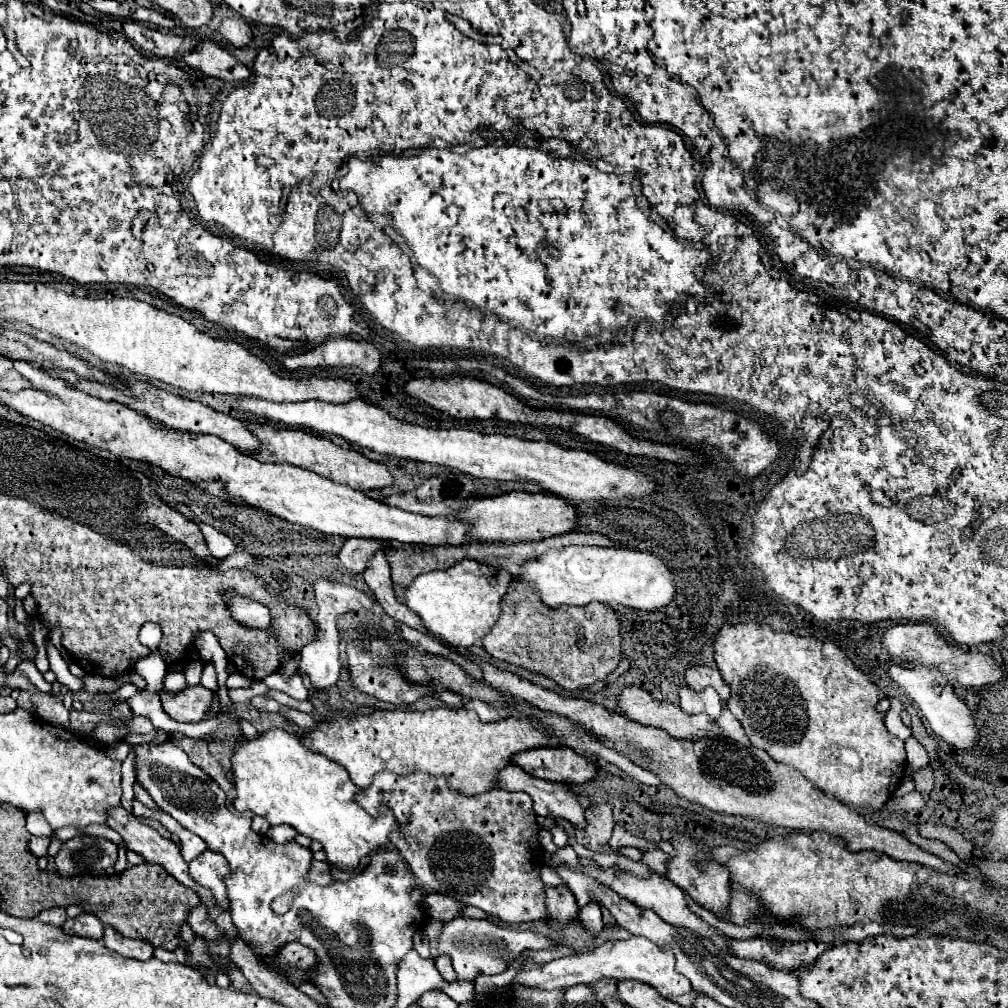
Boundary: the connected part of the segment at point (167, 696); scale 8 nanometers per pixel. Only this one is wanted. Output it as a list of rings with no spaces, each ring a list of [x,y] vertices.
[[[186,686],[182,692],[172,694],[162,690],[160,700],[164,712],[176,722],[200,722],[212,702],[212,692],[204,686]]]

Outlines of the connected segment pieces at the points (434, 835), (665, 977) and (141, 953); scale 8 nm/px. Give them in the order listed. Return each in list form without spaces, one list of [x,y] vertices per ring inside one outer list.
[[[380,772],[370,788],[356,794],[356,802],[370,816],[378,816],[382,806],[394,812],[400,834],[408,844],[404,860],[420,884],[466,906],[476,906],[506,924],[548,918],[544,882],[540,880],[544,850],[538,842],[532,798],[526,792],[494,788],[484,794],[466,796],[448,788],[444,776],[430,776],[426,772],[396,776]]]
[[[632,936],[630,940],[608,940],[606,944],[594,948],[592,952],[580,952],[572,956],[564,956],[558,960],[552,960],[548,964],[534,964],[528,958],[530,950],[524,950],[524,964],[522,970],[512,980],[514,986],[524,988],[540,988],[540,990],[560,990],[570,988],[574,984],[592,984],[602,978],[616,978],[616,980],[640,980],[650,986],[654,986],[664,998],[688,994],[692,988],[684,976],[680,976],[674,970],[674,954],[670,950],[660,950],[656,944],[652,944],[648,938]]]
[[[106,926],[104,928],[104,946],[118,952],[124,958],[134,958],[134,960],[150,960],[154,954],[152,944],[144,942],[144,940],[132,940],[132,938],[124,938],[120,936],[120,932],[116,932],[114,928]]]

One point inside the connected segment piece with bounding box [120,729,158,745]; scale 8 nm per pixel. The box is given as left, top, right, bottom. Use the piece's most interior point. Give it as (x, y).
(133, 739)

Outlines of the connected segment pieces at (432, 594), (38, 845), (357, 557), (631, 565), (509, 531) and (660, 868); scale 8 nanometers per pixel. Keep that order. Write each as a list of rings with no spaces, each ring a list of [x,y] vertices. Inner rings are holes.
[[[464,560],[454,564],[448,570],[436,570],[436,572],[428,572],[428,574],[420,574],[408,588],[406,588],[406,598],[404,604],[414,610],[420,618],[422,624],[436,636],[442,636],[442,640],[446,640],[450,646],[454,648],[468,648],[474,642],[482,640],[490,628],[496,624],[502,608],[500,608],[500,600],[508,590],[512,576],[510,572],[502,570],[502,568],[492,568],[488,564],[476,562],[476,560]]]
[[[32,838],[30,840],[30,850],[36,856],[46,856],[48,854],[48,846],[50,846],[50,838]]]
[[[348,538],[344,542],[344,548],[340,550],[340,560],[350,572],[358,574],[358,572],[364,572],[364,566],[368,566],[368,560],[376,554],[376,550],[380,552],[382,548],[384,548],[382,540]]]
[[[568,546],[562,550],[550,550],[538,560],[526,562],[520,578],[534,584],[544,604],[552,608],[562,604],[582,606],[596,600],[610,606],[620,604],[636,610],[660,610],[676,596],[676,582],[670,568],[648,552],[628,548]]]
[[[510,492],[496,498],[478,498],[466,510],[456,514],[458,520],[470,522],[472,528],[468,536],[478,542],[526,542],[544,540],[556,534],[566,534],[576,526],[576,510],[564,498],[554,494],[530,494],[530,492]]]
[[[660,849],[654,851],[645,852],[642,857],[642,862],[648,865],[650,869],[661,875],[665,876],[667,869],[665,863],[669,859],[669,855]]]

